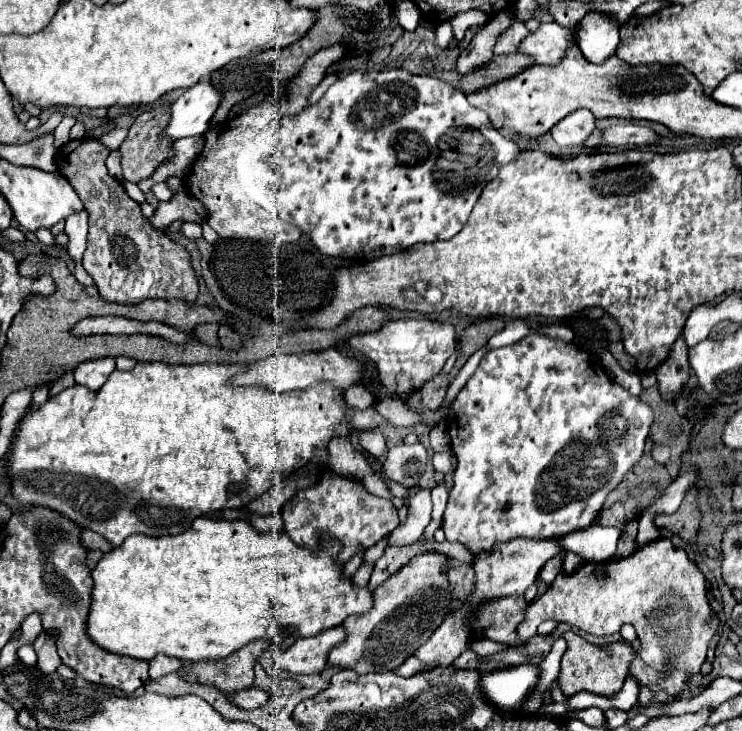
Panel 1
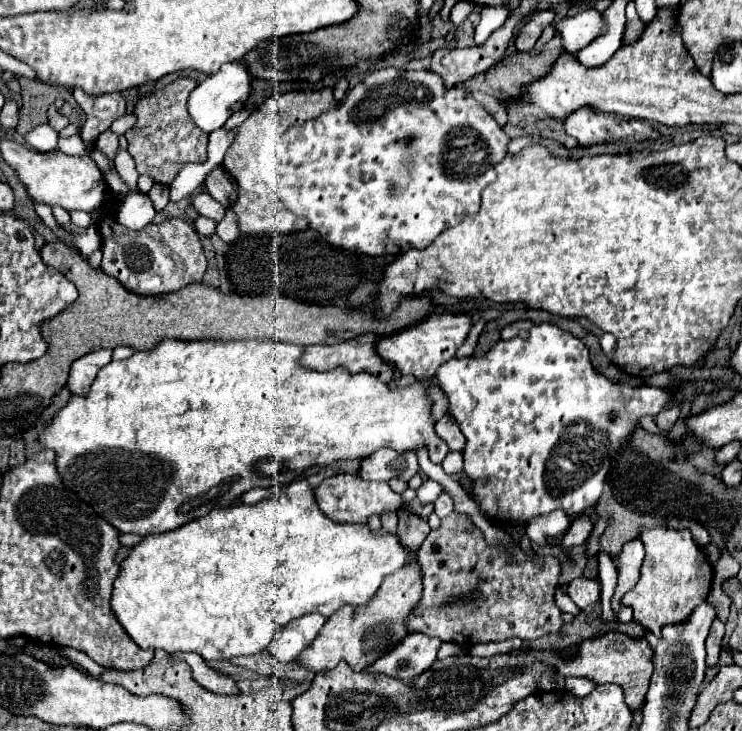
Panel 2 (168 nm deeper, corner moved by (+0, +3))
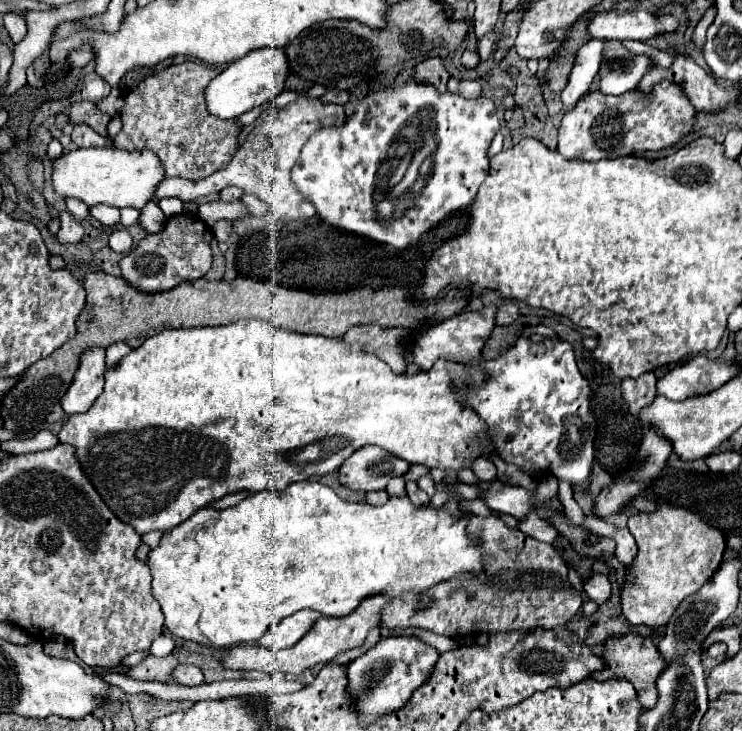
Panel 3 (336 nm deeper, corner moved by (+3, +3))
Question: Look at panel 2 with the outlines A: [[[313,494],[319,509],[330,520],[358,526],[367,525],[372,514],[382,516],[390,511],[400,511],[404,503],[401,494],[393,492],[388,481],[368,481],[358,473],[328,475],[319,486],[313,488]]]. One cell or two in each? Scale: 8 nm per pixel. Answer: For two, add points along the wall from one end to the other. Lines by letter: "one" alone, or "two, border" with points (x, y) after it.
A: one

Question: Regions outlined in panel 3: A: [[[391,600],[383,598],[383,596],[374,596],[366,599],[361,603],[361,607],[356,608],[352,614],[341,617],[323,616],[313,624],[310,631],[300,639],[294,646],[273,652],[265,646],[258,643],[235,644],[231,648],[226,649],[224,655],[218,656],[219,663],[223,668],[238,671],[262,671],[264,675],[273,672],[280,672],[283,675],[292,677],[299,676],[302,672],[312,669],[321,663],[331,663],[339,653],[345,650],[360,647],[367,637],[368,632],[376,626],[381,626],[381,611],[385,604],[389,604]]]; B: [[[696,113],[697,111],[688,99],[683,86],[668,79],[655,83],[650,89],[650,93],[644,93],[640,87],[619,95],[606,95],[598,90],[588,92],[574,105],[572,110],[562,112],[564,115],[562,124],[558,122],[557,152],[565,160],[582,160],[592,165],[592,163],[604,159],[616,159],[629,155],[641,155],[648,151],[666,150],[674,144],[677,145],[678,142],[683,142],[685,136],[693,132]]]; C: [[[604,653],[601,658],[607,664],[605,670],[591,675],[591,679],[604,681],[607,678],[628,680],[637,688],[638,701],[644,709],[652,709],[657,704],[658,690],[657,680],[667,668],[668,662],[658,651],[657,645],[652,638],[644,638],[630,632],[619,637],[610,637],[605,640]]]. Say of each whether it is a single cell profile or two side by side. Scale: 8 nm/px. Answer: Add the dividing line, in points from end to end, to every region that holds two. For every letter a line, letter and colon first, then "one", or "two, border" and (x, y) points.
A: one
B: one
C: one

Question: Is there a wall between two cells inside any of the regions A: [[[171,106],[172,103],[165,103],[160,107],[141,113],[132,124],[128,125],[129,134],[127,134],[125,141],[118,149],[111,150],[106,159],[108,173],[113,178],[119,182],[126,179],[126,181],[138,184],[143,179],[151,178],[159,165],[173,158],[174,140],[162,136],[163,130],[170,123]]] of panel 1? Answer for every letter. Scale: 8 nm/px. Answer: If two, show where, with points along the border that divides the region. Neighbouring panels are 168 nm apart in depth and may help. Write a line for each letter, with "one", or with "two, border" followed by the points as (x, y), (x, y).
A: two, border (119, 148), (121, 163), (124, 178)

